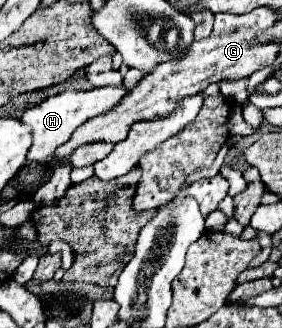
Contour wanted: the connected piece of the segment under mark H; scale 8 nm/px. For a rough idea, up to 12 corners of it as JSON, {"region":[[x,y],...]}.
{"region":[[123,85],[63,91],[21,117],[27,161],[47,161],[83,121],[123,99]]}

